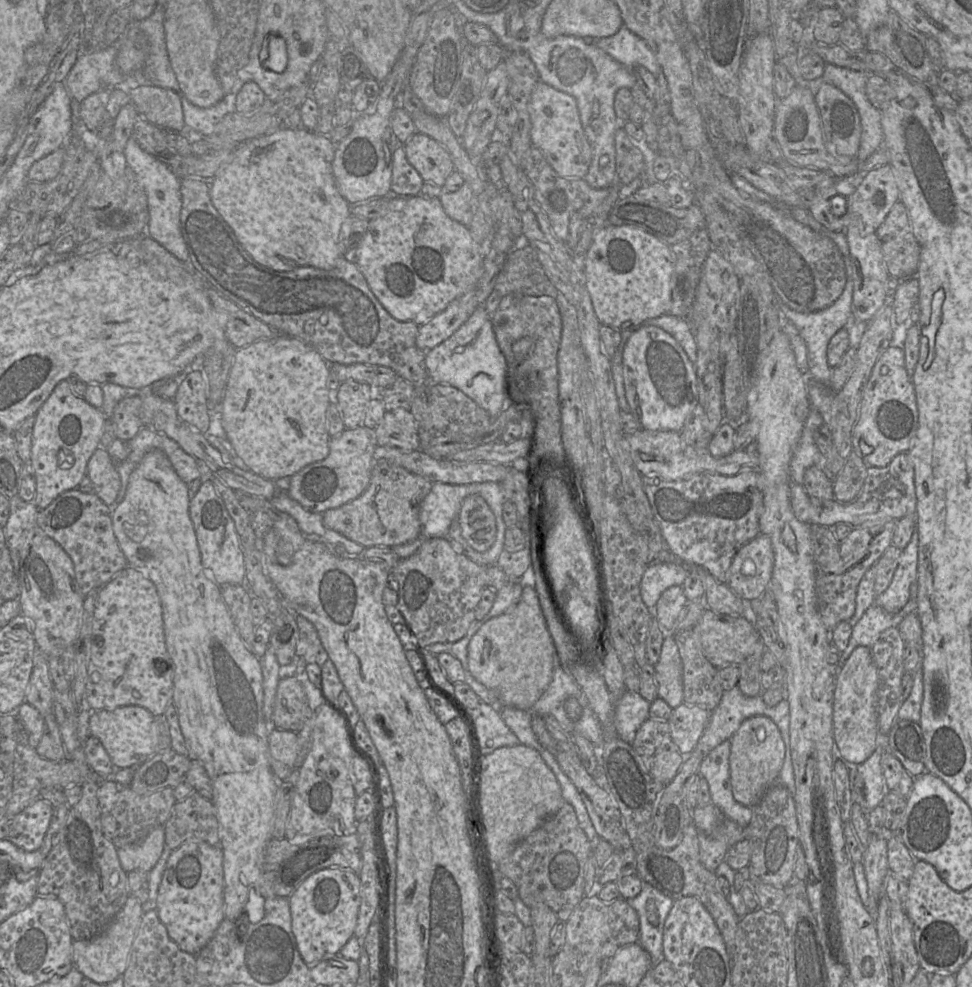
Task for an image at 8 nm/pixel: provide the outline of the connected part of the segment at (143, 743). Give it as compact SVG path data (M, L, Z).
M123 706L114 710L92 711L89 718L90 735L98 738L115 769L136 768L157 753L155 717L140 706Z

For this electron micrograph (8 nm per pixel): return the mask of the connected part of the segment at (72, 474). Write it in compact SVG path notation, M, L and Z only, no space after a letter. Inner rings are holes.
M67 380L59 382L48 399L35 414L32 432L31 464L36 477L36 493L33 503L39 510L45 509L60 494L76 489L86 475L87 464L100 446L103 426L107 420L101 408L90 405L84 397L76 397ZM62 453L71 456L71 462L62 468Z

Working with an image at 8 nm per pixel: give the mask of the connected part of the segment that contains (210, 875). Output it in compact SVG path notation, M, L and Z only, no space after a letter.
M187 840L166 862L156 899L156 912L178 947L197 955L213 937L224 918L223 851L202 840Z

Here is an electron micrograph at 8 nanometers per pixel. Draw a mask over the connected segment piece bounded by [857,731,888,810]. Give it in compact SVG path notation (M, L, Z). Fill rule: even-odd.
M878 731L878 745L872 755L858 764L857 771L864 780L864 797L866 809L872 810L882 803L887 790L881 765L882 755L888 751L888 736Z

